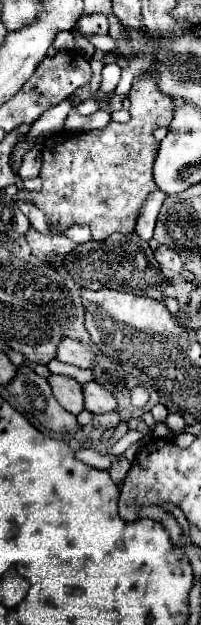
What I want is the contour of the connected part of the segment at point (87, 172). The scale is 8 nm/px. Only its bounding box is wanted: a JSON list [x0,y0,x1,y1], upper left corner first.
[16,72,174,240]

